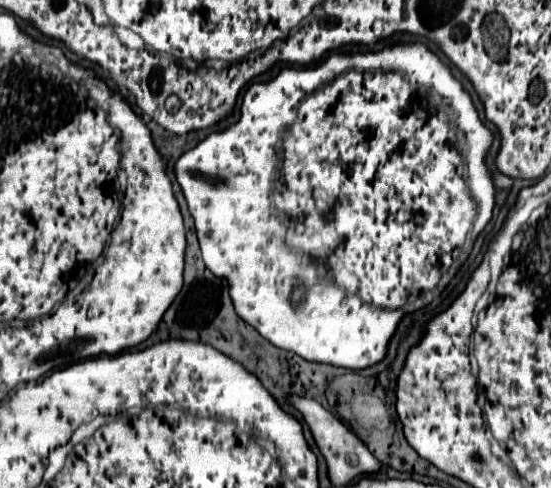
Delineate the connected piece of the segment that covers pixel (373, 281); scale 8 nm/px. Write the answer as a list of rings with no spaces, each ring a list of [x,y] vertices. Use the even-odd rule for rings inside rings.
[[[419,42],[417,44],[393,44],[393,46],[383,48],[381,52],[347,52],[347,54],[335,52],[313,68],[303,68],[303,70],[283,68],[273,80],[251,84],[243,96],[239,120],[219,132],[211,132],[193,150],[187,150],[181,156],[181,160],[177,160],[177,164],[175,164],[175,176],[183,188],[185,200],[189,202],[189,212],[195,220],[195,230],[197,230],[197,238],[201,244],[203,262],[215,276],[225,278],[229,282],[229,294],[231,294],[235,312],[241,316],[241,320],[245,320],[249,326],[253,326],[273,346],[277,346],[281,350],[289,350],[309,362],[321,362],[321,364],[331,364],[331,366],[349,368],[349,370],[365,370],[365,368],[381,362],[387,356],[389,340],[395,334],[397,324],[401,320],[401,316],[389,316],[389,312],[401,308],[409,298],[419,298],[425,292],[435,290],[437,284],[437,289],[442,292],[458,270],[458,267],[453,266],[453,271],[448,271],[443,275],[445,272],[443,254],[445,256],[453,254],[453,250],[457,246],[463,246],[467,240],[459,257],[463,263],[473,248],[475,242],[473,240],[476,240],[485,226],[489,224],[489,220],[493,216],[493,208],[495,208],[495,184],[491,178],[491,170],[487,166],[487,154],[489,154],[491,144],[493,144],[493,132],[481,122],[477,108],[471,100],[471,94],[453,76],[451,68],[445,62],[441,62],[441,58],[433,50],[429,50],[425,44],[419,44]],[[279,156],[283,158],[281,168],[279,168],[279,172],[273,174]],[[465,164],[467,164],[469,188],[465,184]],[[271,208],[275,208],[279,218],[283,216],[283,220],[285,220],[285,234],[289,234],[289,248],[291,250],[287,248],[285,238],[283,238],[283,220],[273,218]],[[293,250],[309,252],[311,262],[301,264],[303,254],[295,254]],[[325,252],[327,252],[329,260],[331,260],[331,256],[337,256],[337,264],[325,264]]]

